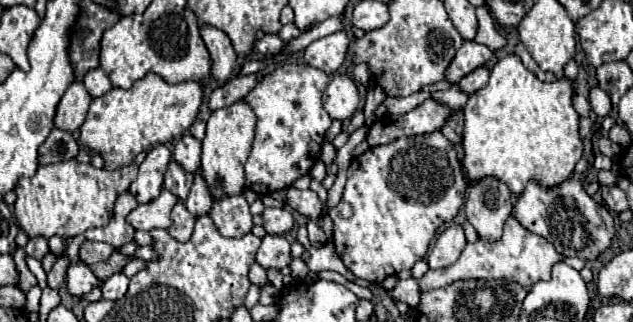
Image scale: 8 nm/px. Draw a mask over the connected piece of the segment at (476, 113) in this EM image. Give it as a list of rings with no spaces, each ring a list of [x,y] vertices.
[[[507,55],[499,59],[491,69],[489,83],[471,93],[463,107],[463,163],[469,183],[493,175],[507,183],[511,193],[519,195],[529,179],[537,179],[543,187],[565,181],[583,155],[573,95],[573,81],[567,77],[545,83],[523,65],[521,57]]]

